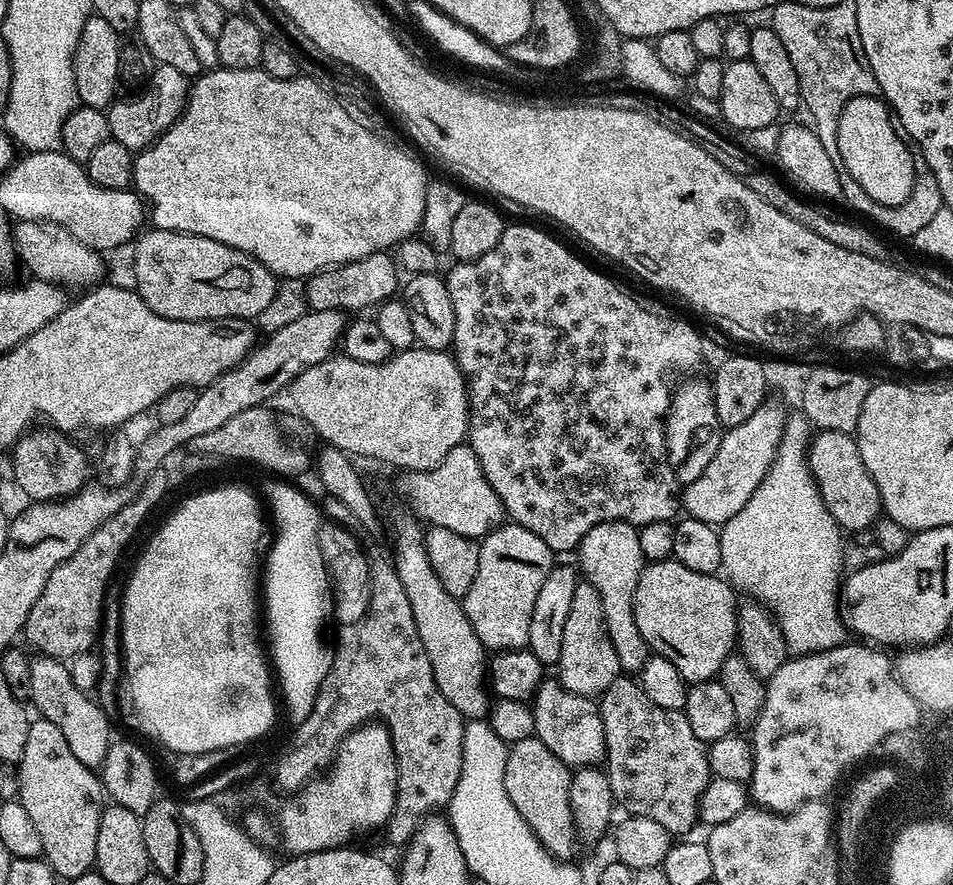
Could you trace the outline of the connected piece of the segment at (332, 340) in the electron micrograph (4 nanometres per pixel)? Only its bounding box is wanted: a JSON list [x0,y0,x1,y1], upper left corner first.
[132,310,346,486]

